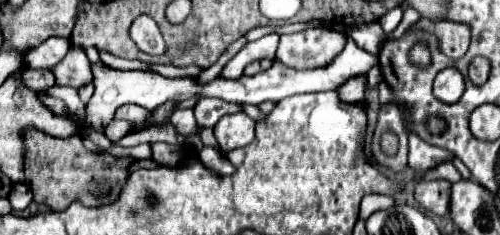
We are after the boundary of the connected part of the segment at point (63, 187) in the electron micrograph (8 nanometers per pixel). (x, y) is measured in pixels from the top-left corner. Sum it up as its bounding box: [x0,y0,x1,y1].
[23,134,133,210]

